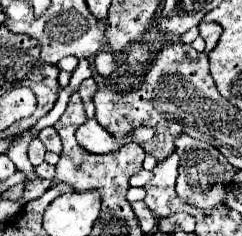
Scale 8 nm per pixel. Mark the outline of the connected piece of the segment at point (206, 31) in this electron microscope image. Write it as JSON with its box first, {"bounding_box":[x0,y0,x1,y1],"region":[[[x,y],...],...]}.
{"bounding_box":[198,23,222,53],"region":[[[200,23],[198,27],[200,27],[200,35],[202,35],[204,41],[206,41],[206,53],[210,53],[210,51],[216,47],[218,39],[220,39],[222,27],[220,27],[218,23]]]}

